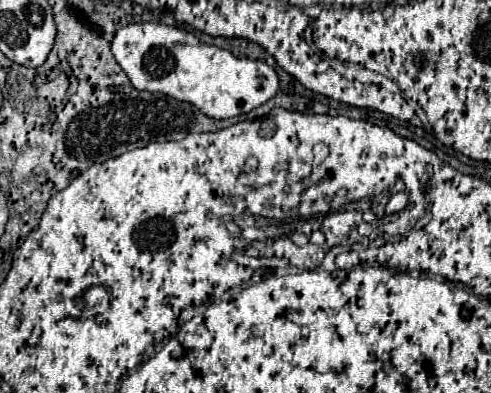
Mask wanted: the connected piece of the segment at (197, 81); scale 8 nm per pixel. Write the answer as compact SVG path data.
M129 24L117 30L111 52L137 90L161 92L189 102L205 116L225 120L251 112L279 90L277 72L263 60L235 58L231 52L199 42L191 32L165 24Z

